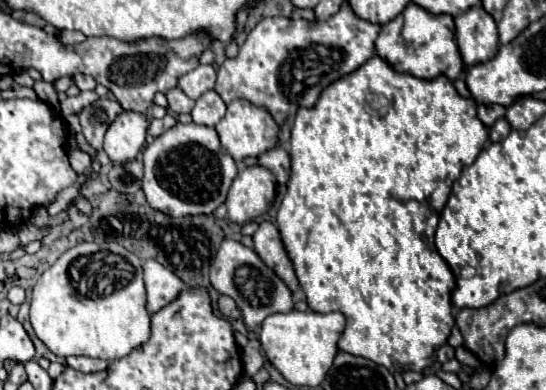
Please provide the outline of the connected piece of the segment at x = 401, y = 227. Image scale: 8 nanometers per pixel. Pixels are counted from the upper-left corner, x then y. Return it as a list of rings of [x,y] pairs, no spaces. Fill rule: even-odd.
[[[374,55],[364,65],[360,65],[356,71],[328,85],[328,89],[320,93],[312,109],[296,111],[290,143],[292,143],[290,147],[292,175],[288,181],[288,191],[278,209],[278,229],[288,249],[288,255],[294,263],[300,287],[306,293],[310,309],[318,313],[338,311],[346,317],[346,329],[338,343],[340,351],[370,359],[378,365],[384,365],[386,369],[396,369],[396,371],[426,369],[434,361],[434,349],[438,349],[440,345],[448,341],[448,335],[454,327],[452,303],[450,303],[450,291],[454,289],[454,277],[446,261],[440,257],[440,253],[436,253],[434,231],[436,231],[440,213],[448,201],[454,181],[460,177],[462,169],[472,165],[472,161],[478,157],[478,153],[488,143],[488,127],[476,115],[476,101],[460,97],[454,83],[446,75],[440,75],[430,81],[418,79],[408,73],[400,73],[392,69],[382,57]]]

